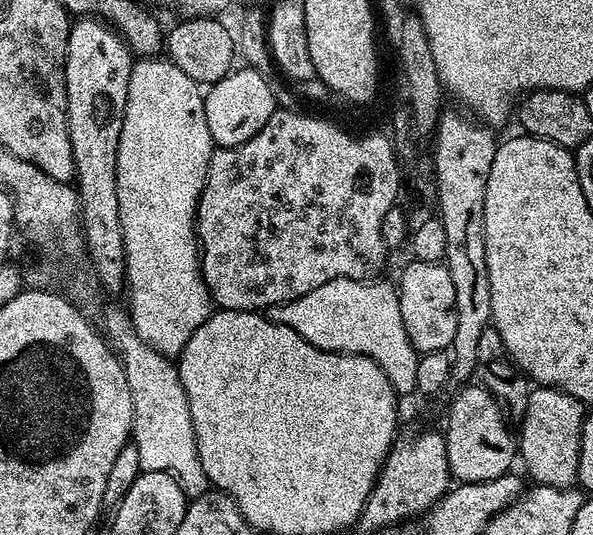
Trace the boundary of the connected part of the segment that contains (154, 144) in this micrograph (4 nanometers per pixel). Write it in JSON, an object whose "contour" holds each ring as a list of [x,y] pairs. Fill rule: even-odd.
{"contour":[[[144,59],[135,66],[132,75],[132,93],[128,96],[128,110],[124,116],[124,134],[120,140],[120,167],[118,176],[120,179],[120,214],[124,224],[124,246],[126,247],[126,285],[130,290],[132,288],[132,305],[130,304],[130,316],[136,333],[150,347],[154,347],[164,356],[173,359],[179,358],[180,354],[187,349],[196,336],[196,332],[204,326],[208,318],[214,312],[214,302],[212,295],[208,291],[208,284],[204,281],[204,274],[200,271],[200,242],[196,232],[196,212],[200,203],[200,196],[204,194],[204,184],[208,182],[208,168],[212,162],[214,146],[210,127],[206,125],[206,107],[204,106],[204,93],[201,86],[196,84],[194,79],[190,79],[172,64],[168,59]]]}

